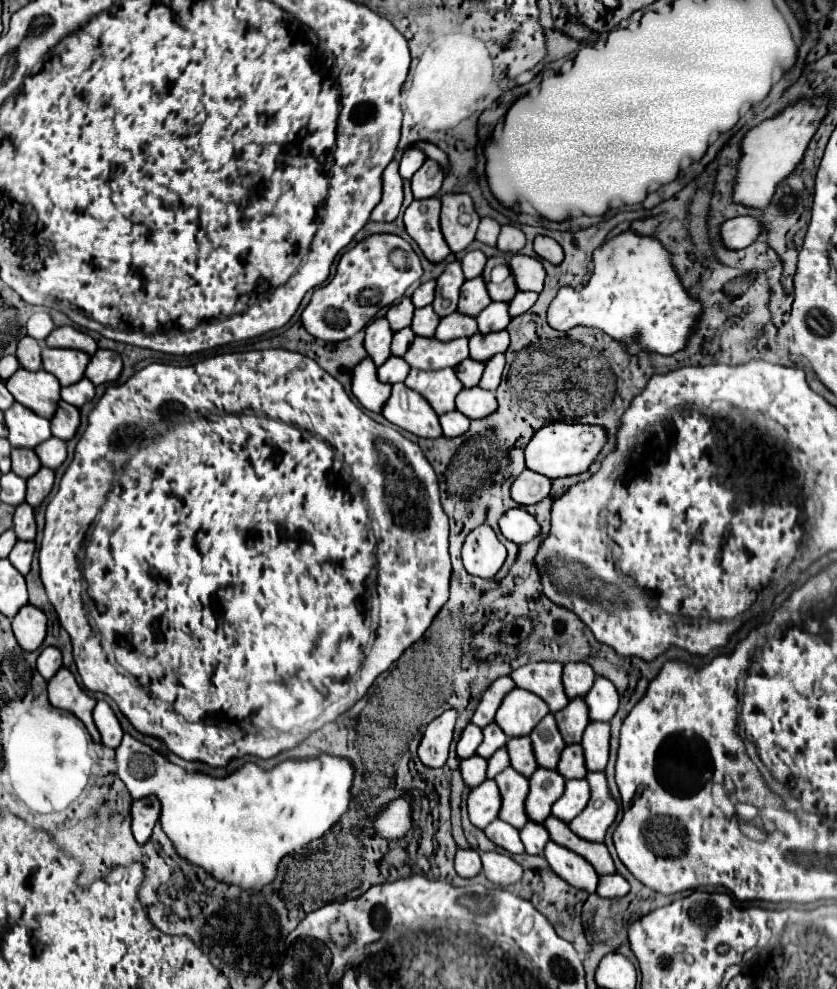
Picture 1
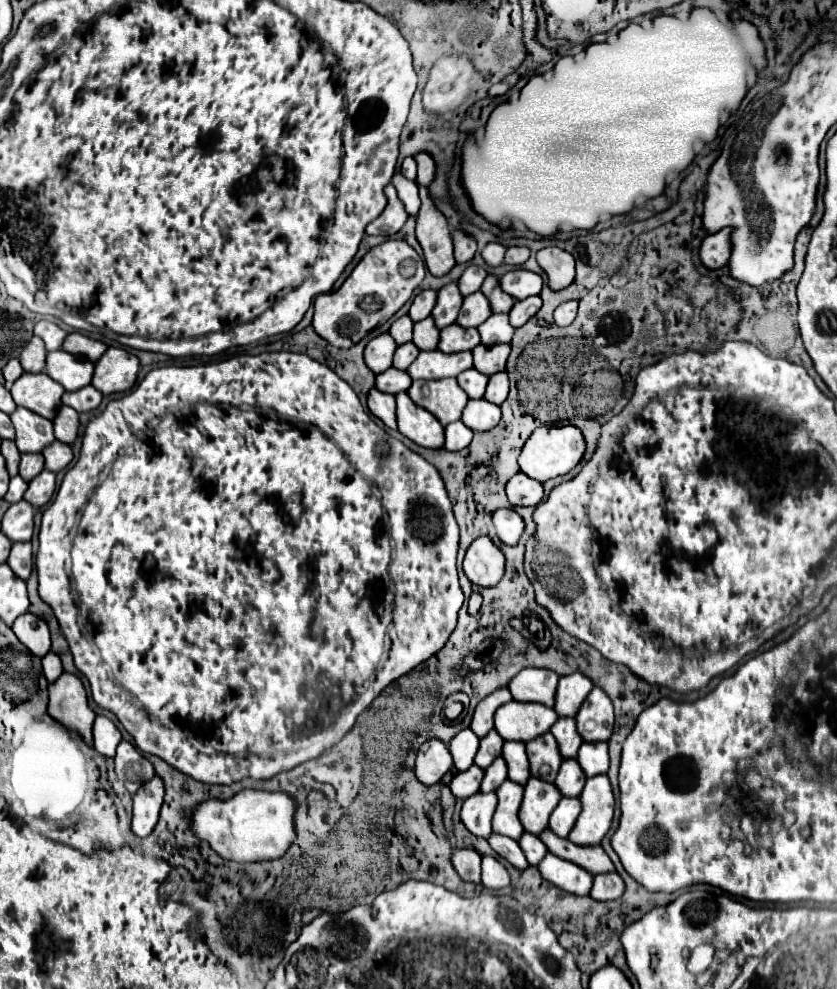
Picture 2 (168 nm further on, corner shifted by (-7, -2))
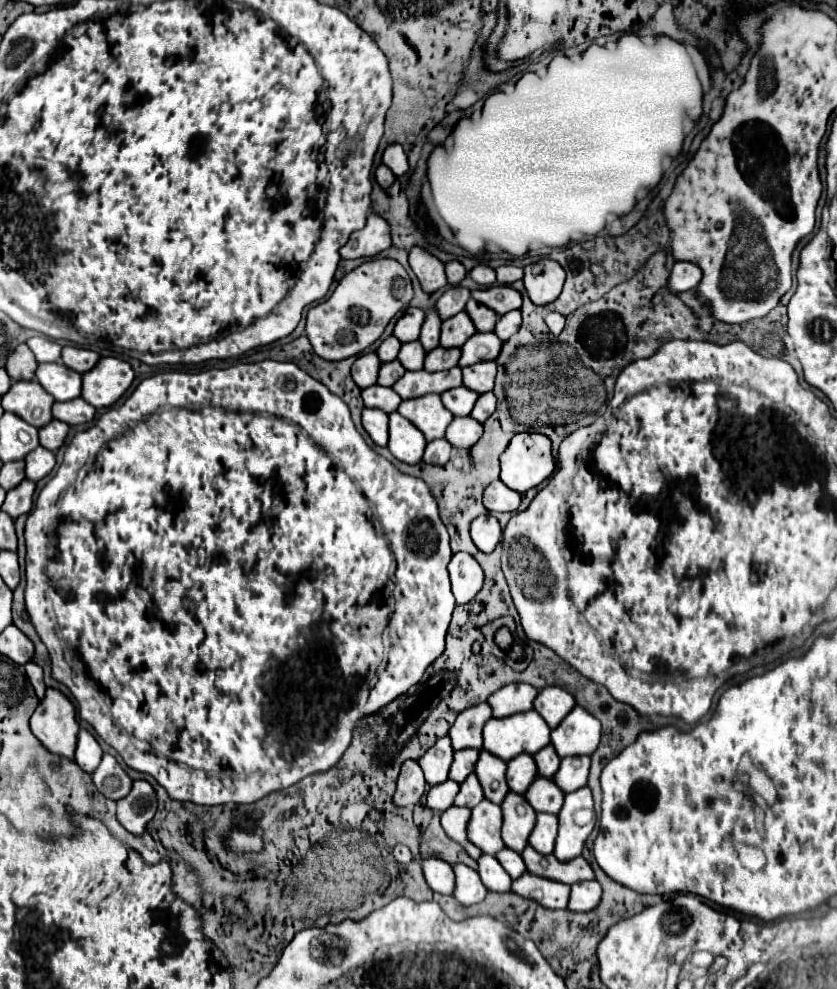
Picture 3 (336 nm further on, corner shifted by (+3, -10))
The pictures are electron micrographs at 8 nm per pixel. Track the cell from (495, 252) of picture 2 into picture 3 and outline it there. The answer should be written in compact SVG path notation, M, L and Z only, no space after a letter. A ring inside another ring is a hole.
M475 266L475 268L469 272L469 276L471 276L479 286L485 286L485 288L489 288L489 286L495 284L495 270L489 268L489 266Z

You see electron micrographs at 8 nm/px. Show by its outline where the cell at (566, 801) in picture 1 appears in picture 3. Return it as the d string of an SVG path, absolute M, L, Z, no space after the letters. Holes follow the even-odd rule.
M539 814L537 824L533 828L533 834L529 836L529 844L539 854L551 854L553 846L555 846L555 836L557 836L557 816Z

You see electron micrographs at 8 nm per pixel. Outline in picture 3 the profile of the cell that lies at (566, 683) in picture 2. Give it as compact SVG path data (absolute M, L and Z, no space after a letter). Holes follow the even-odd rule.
M547 686L539 690L533 702L533 710L537 710L551 728L555 728L573 710L573 706L575 698L559 686Z

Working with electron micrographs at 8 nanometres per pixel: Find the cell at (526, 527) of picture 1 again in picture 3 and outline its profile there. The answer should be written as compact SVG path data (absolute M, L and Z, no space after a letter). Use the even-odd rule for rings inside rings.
M477 516L471 522L471 540L481 552L493 552L501 540L501 526L495 516Z

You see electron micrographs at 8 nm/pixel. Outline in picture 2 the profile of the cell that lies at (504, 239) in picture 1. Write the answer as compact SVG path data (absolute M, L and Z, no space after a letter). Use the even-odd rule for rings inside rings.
M511 246L511 248L507 248L507 252L505 252L505 262L507 262L507 264L519 266L519 264L523 264L527 258L529 258L529 248L527 248L527 246Z

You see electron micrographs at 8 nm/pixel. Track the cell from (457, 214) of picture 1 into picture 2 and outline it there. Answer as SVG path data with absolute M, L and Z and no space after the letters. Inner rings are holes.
M463 230L453 232L453 244L455 244L455 260L457 260L457 264L469 262L473 258L473 254L477 252L475 238L465 234Z

